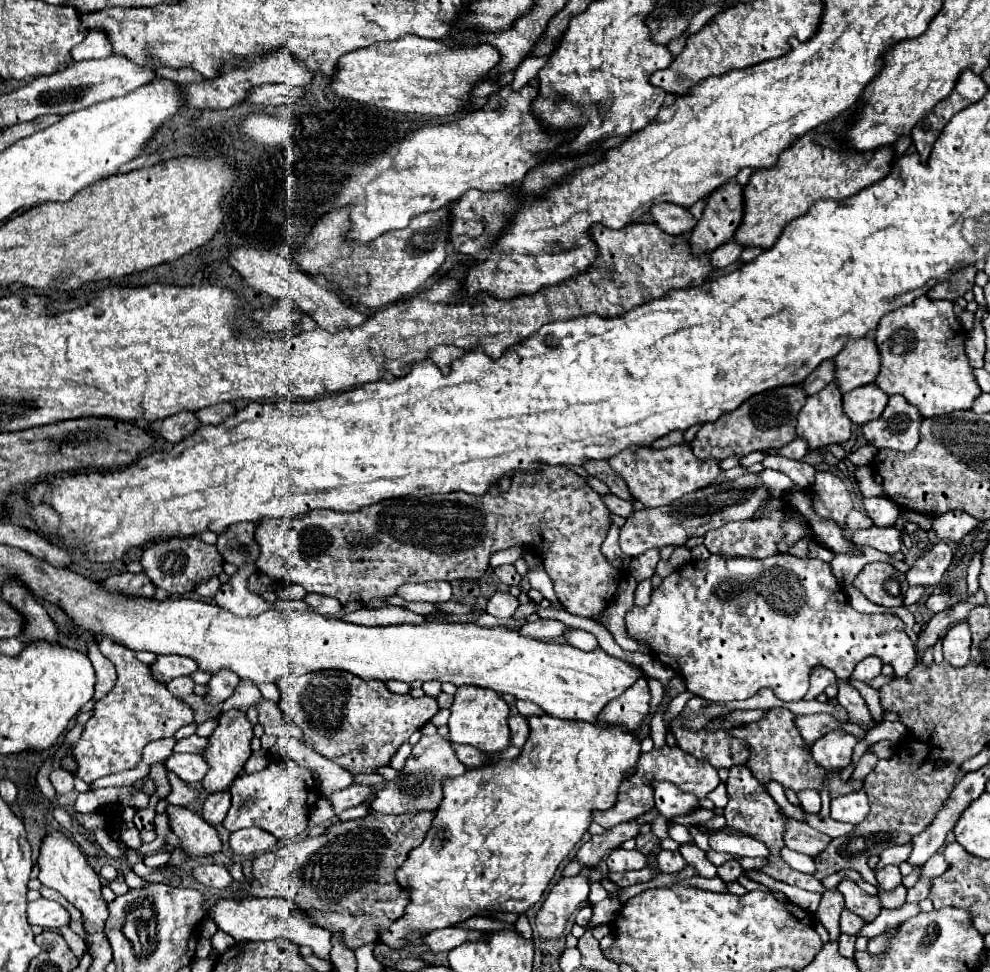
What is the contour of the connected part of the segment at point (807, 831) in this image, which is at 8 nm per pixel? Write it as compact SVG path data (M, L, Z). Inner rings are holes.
M794 819L786 821L786 833L784 833L784 843L788 849L794 851L802 851L810 857L820 855L828 845L830 845L830 837L822 835L820 831L812 829L808 823L800 823Z

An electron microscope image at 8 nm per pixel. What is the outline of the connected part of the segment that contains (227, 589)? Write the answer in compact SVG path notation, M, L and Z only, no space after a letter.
M254 564L244 565L244 569L238 569L228 583L224 583L218 593L214 595L214 603L222 605L222 609L232 611L234 615L248 617L248 615L260 615L270 609L270 603L266 603L260 595L248 591L248 578L256 572Z

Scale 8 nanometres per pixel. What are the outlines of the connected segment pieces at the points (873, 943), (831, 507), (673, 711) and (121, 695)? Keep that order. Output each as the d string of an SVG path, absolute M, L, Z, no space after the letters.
M892 927L892 929L886 929L882 935L878 935L878 937L874 937L874 939L870 939L868 941L868 953L874 953L874 955L882 955L882 953L886 953L888 951L888 941L896 935L896 929L898 927Z
M818 471L816 481L810 489L812 489L814 511L820 517L834 519L844 531L844 519L846 519L848 511L852 509L852 499L850 499L850 493L846 491L842 479L832 473Z
M684 691L684 693L680 693L678 697L674 697L672 699L672 703L670 703L670 709L668 709L668 713L664 715L664 719L666 721L672 721L684 707L686 707L686 703L688 703L688 699L692 699L692 693L688 693L688 691Z
M100 639L100 653L110 659L118 671L116 685L112 691L96 701L94 717L86 723L82 737L74 745L76 775L84 781L96 781L110 773L134 769L142 759L146 743L172 737L180 727L192 723L192 709L180 703L164 685L152 681L150 667L140 663L134 653L110 639Z

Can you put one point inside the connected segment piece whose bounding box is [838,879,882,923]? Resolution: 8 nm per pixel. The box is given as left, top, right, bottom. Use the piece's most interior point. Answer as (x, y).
(866, 906)

